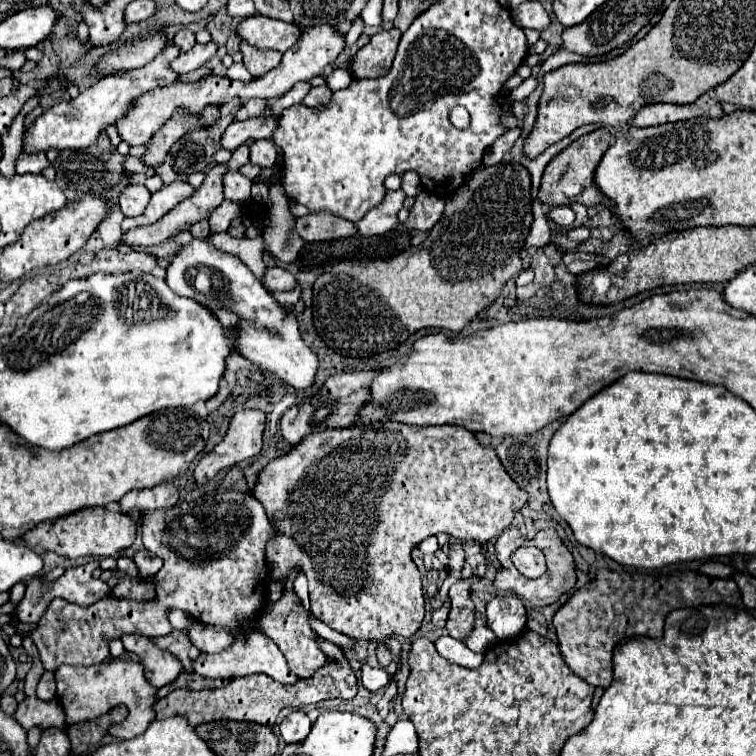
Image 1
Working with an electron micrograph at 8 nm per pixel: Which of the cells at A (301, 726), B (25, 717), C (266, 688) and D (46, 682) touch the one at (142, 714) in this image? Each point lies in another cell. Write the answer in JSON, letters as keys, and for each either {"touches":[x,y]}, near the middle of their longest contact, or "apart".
{"A":"apart","B":{"touches":[63,710]},"C":{"touches":[153,709]},"D":{"touches":[56,684]}}

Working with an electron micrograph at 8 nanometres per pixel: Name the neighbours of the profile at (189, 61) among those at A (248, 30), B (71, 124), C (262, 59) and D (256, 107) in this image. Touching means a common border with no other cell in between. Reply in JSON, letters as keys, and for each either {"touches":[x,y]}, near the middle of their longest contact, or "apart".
{"A":"apart","B":{"touches":[171,65]},"C":"apart","D":"apart"}

